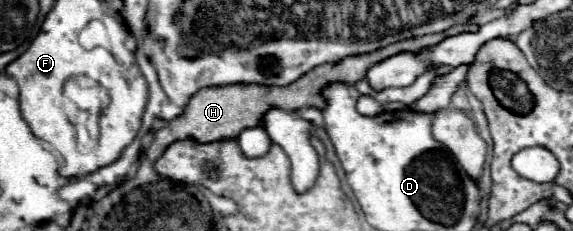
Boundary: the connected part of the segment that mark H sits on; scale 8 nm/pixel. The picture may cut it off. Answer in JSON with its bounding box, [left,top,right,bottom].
[144,23,478,161]

